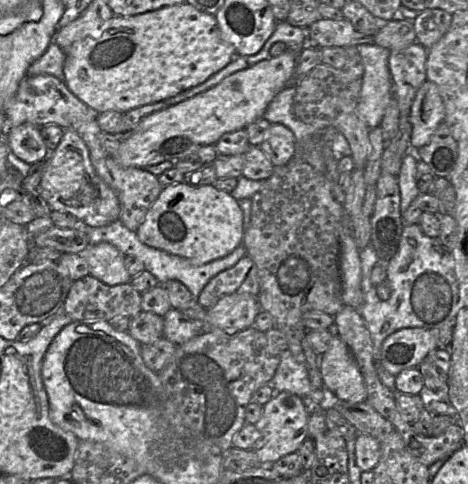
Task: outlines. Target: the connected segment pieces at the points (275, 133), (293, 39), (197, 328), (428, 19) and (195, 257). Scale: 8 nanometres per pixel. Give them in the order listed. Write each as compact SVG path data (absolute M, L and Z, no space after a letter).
M273 123L265 140L258 146L274 166L283 166L297 156L293 132L282 124Z
M286 21L277 22L274 32L265 42L262 49L254 55L244 56L249 66L253 66L262 60L270 58L270 48L276 42L283 42L288 50L300 54L309 43L308 27L295 27Z
M171 308L164 316L163 336L175 345L181 345L204 331L204 323Z
M426 9L413 21L416 41L429 49L448 31L452 14L442 9Z
M183 181L163 188L136 234L141 242L150 247L185 257L194 264L207 264L227 256L243 243L243 212L238 200L230 193L218 190L213 185L190 186Z

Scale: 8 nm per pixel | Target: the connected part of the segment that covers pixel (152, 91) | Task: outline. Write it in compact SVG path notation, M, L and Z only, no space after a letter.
M186 1L138 15L114 15L97 33L72 44L65 55L64 83L77 98L99 113L109 110L125 113L166 100L203 83L235 56L240 56L222 38L215 15L201 12Z

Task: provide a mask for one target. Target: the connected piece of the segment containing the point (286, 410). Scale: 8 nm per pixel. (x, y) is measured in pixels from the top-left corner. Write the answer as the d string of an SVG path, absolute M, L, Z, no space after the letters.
M286 391L276 392L263 405L261 417L254 426L260 433L260 439L253 451L261 464L272 464L289 453L297 452L308 438L308 417L302 397Z

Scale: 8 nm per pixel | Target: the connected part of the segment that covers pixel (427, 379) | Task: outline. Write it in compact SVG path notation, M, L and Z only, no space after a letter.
M435 348L418 365L424 386L429 390L438 390L448 384L448 371L451 354L449 349Z

